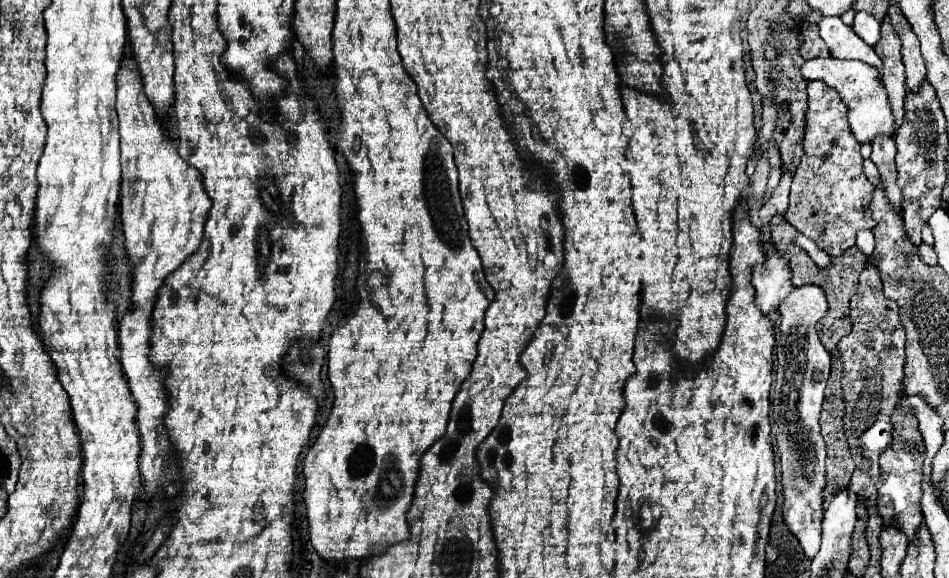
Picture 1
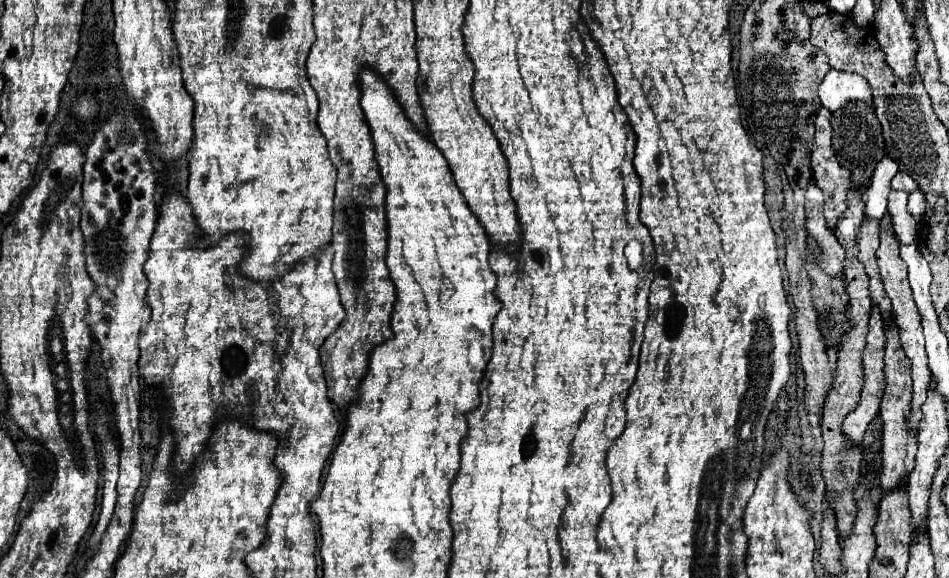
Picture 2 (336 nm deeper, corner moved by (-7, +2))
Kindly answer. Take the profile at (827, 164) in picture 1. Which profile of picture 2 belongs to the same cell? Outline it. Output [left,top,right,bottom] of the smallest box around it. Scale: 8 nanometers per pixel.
[812,108,854,230]

